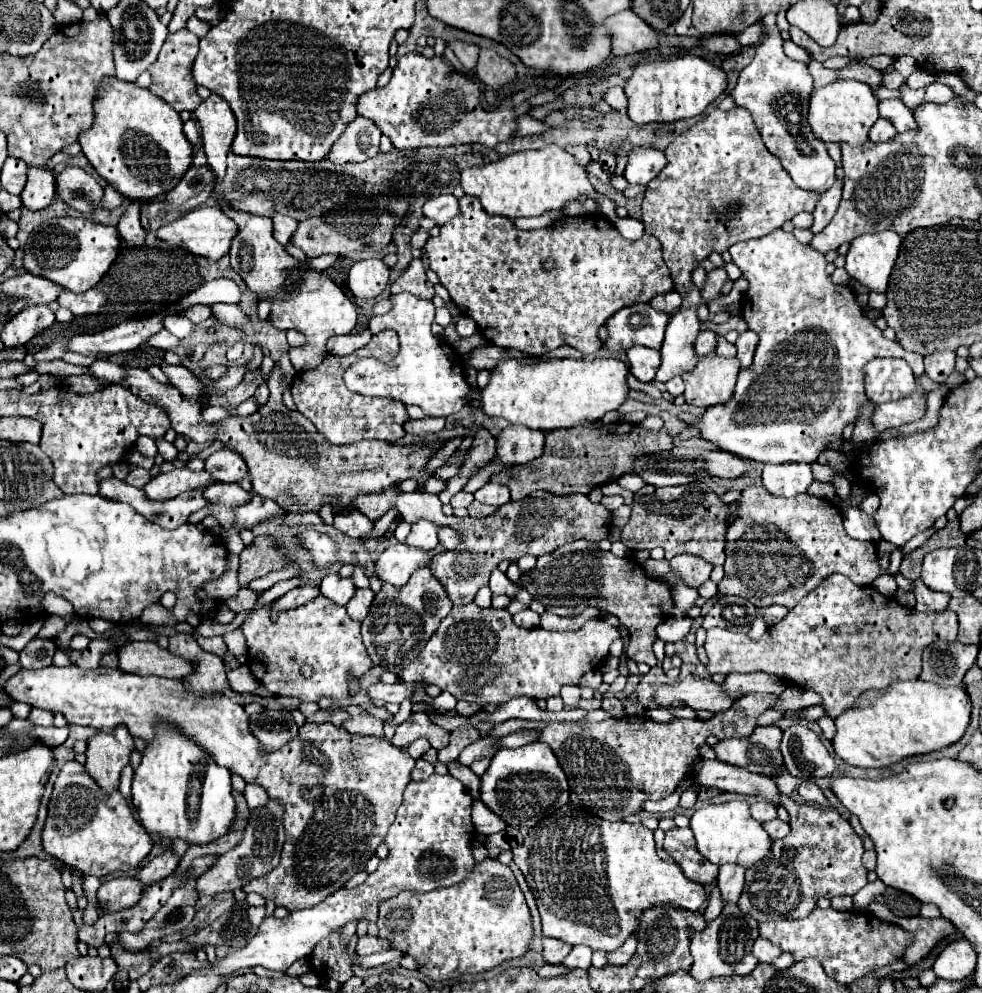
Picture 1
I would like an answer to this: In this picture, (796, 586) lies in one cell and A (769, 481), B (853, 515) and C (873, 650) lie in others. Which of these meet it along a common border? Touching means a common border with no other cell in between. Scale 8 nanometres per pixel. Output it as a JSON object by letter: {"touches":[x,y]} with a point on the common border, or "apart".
{"A":{"touches":[780,496]},"B":{"touches":[851,536]},"C":{"touches":[826,578]}}

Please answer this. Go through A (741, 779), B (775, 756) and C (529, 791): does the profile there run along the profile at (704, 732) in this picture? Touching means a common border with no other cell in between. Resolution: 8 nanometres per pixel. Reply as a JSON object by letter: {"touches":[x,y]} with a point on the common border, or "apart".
{"A":{"touches":[694,766]},"B":{"touches":[739,737]},"C":{"touches":[560,765]}}

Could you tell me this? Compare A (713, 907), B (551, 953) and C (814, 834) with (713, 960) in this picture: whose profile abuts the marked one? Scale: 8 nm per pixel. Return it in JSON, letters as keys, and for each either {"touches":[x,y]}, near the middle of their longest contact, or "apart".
{"A":{"touches":[717,915]},"B":"apart","C":{"touches":[746,914]}}

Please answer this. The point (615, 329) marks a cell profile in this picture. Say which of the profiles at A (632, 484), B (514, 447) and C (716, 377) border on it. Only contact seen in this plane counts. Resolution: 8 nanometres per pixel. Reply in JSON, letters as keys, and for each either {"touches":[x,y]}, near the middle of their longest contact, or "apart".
{"A":"apart","B":"apart","C":"apart"}

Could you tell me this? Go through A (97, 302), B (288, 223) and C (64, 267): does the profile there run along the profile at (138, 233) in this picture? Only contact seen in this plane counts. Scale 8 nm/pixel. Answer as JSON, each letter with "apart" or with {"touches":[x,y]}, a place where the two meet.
{"A":"apart","B":"apart","C":{"touches":[119,234]}}

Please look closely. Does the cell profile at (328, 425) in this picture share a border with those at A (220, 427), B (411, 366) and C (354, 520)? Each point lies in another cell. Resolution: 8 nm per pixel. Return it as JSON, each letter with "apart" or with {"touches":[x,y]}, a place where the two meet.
{"A":{"touches":[339,444]},"B":{"touches":[380,362]},"C":"apart"}

